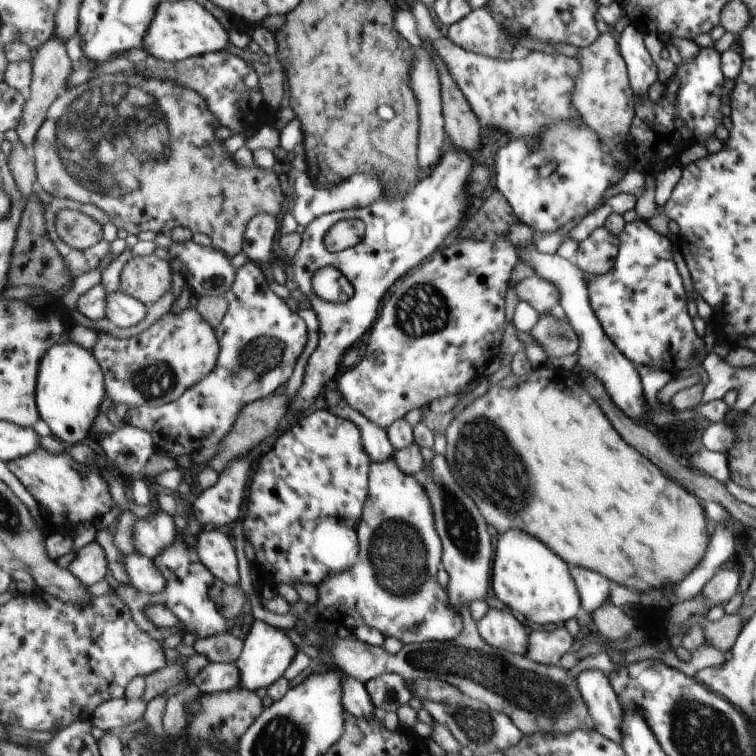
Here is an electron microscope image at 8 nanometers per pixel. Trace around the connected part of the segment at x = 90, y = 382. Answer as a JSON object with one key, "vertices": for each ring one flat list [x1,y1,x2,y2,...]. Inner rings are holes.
{"vertices":[[75,342,57,343,42,358,37,385,37,404,41,419,50,427,60,443,67,446,79,444,89,438,95,418,99,416,99,404,108,396,104,370,93,351]]}

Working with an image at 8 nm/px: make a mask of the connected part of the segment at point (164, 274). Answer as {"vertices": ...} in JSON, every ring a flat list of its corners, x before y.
{"vertices":[[154,254,132,258,122,272,121,291,150,306,171,290,173,272,174,270,167,259,163,260]]}

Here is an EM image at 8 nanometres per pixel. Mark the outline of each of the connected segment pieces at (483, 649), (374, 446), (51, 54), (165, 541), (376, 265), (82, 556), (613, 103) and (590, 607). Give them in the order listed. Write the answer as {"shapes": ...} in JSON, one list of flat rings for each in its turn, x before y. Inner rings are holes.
{"shapes":[[[461,607,458,614,462,627,459,634,451,641,411,643,403,645,395,654,390,654,380,646,373,646,361,642,360,639,347,636,344,638,337,637,334,641,329,641,328,648,335,667,342,669,347,675,360,683,371,681,372,678,380,677,385,673,398,674,405,682,419,679,439,679,457,688,461,695,481,701,491,710,504,714,525,736,533,733,567,733,573,729,591,730,591,720,584,700,576,687,576,679,569,675,567,670,559,668,557,664,534,663,525,655,511,655,506,650,489,646,480,637,480,633,476,629,476,622,469,617,469,609]],[[341,400,338,405,328,406,327,410,338,417,349,419,359,428,363,447,368,451,372,462,381,462,392,456,395,450,387,438,385,428,353,410,347,401]],[[54,35,48,42,35,50,35,55,32,60,34,68,32,76,31,96,23,110,23,118,21,118,20,125,15,128,17,139,22,140,29,149,33,149,36,136,39,129,43,126,48,115,49,107,59,98,68,87,68,76,73,70,73,62,67,54,67,46,65,46,65,39]],[[163,510,137,518,132,528,132,540,137,552,152,558,165,551,176,539,175,520]],[[449,150,442,153,442,156,431,168,431,178,427,175,421,179,401,200,379,198,361,208,324,214,305,228,303,244,295,258,293,280,297,288,307,296,316,314,319,341,307,361,303,383,295,398,291,399,290,420,295,420,292,414,307,410,319,396,323,398,327,389,335,386,344,354,355,340,359,340,367,332,373,320,376,320,383,292,387,292,397,278,405,276,419,262,431,257,441,246,445,236,465,216,465,210,469,206,467,180,471,172,471,158,465,152,457,150],[352,218,363,221,362,239,347,250,331,252,325,244,325,235,334,224],[323,266,332,266,349,279,352,295,346,303,327,302,315,294,313,276]],[[97,541,84,546,67,567,87,587,109,577,109,562]],[[602,33,588,47,583,47,578,52,579,57,576,59,581,70,571,93,571,104,579,111,582,122,593,129,598,134,598,138,603,140,603,144,609,149,609,154,615,158,617,163,620,163,621,167,625,167,628,154,623,149,619,152,617,147,626,144,624,139,628,135,634,115,634,96,628,83,626,66,617,48,615,35,613,33]],[[573,565,573,578,577,578,577,590,581,590,581,610,592,613,608,598,609,581,595,571]]]}

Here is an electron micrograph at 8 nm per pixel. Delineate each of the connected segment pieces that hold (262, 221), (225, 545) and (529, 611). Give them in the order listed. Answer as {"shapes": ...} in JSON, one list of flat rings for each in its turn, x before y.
{"shapes":[[[261,213,253,217,245,233,245,246,242,252,250,261,261,266,272,266,275,258,273,246,279,234,277,217]],[[203,531,196,541,201,562,213,571,220,584,238,585,241,582,237,550,225,532]],[[517,529,496,535,495,564,492,566,492,594,497,600,523,614,534,628,547,628,547,624,559,624,575,616,579,597,568,571,568,564,539,539]]]}

